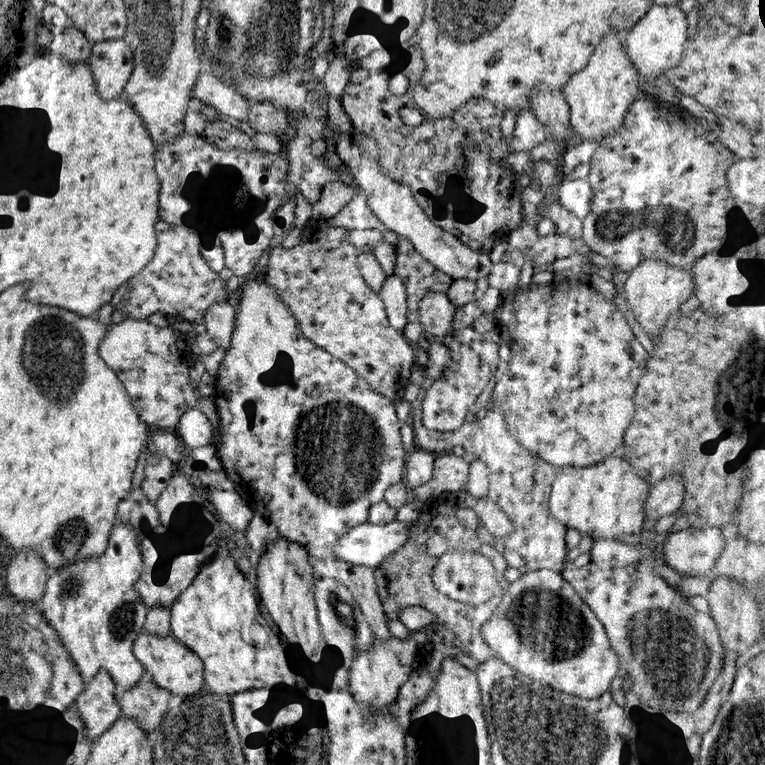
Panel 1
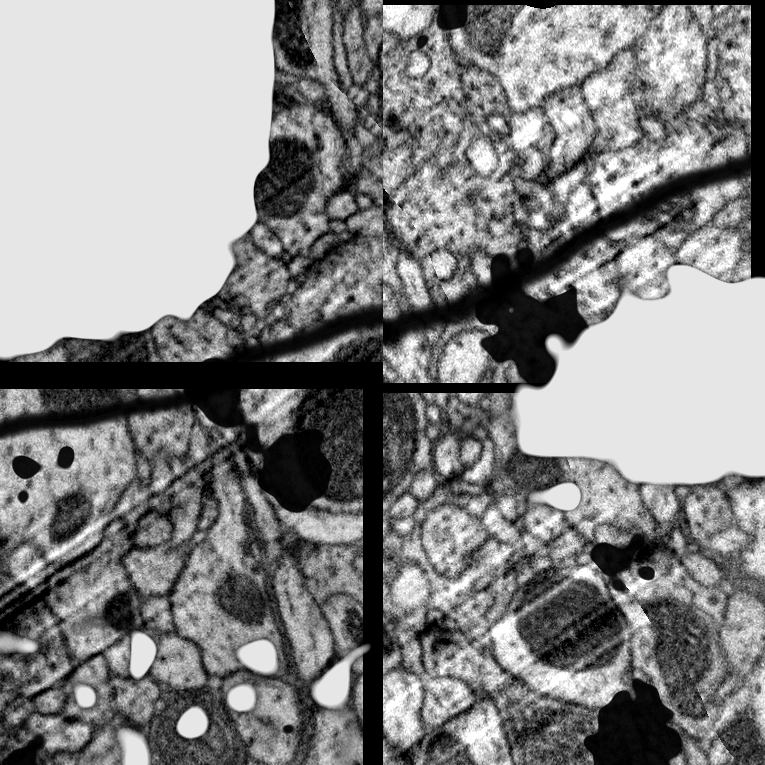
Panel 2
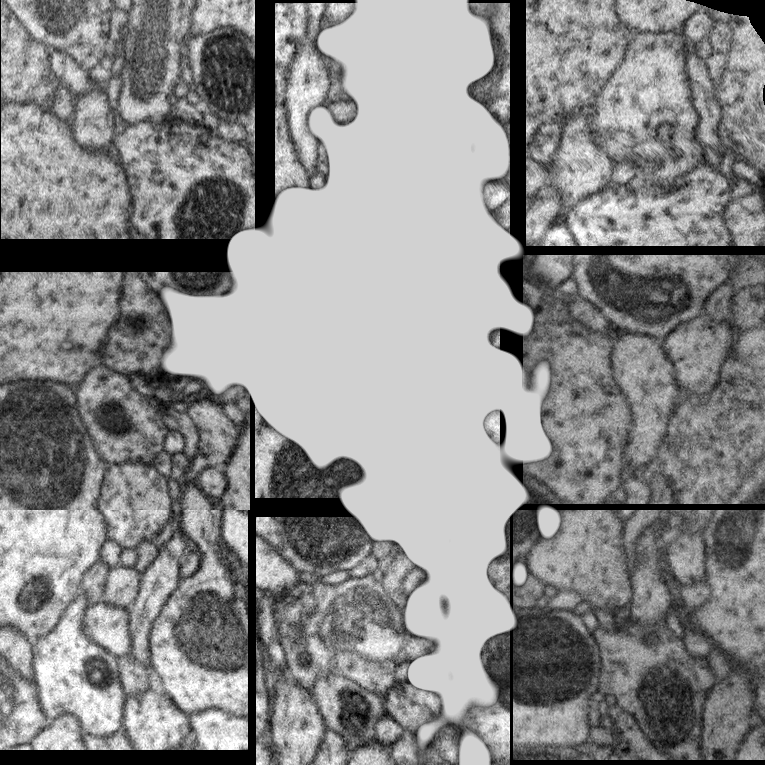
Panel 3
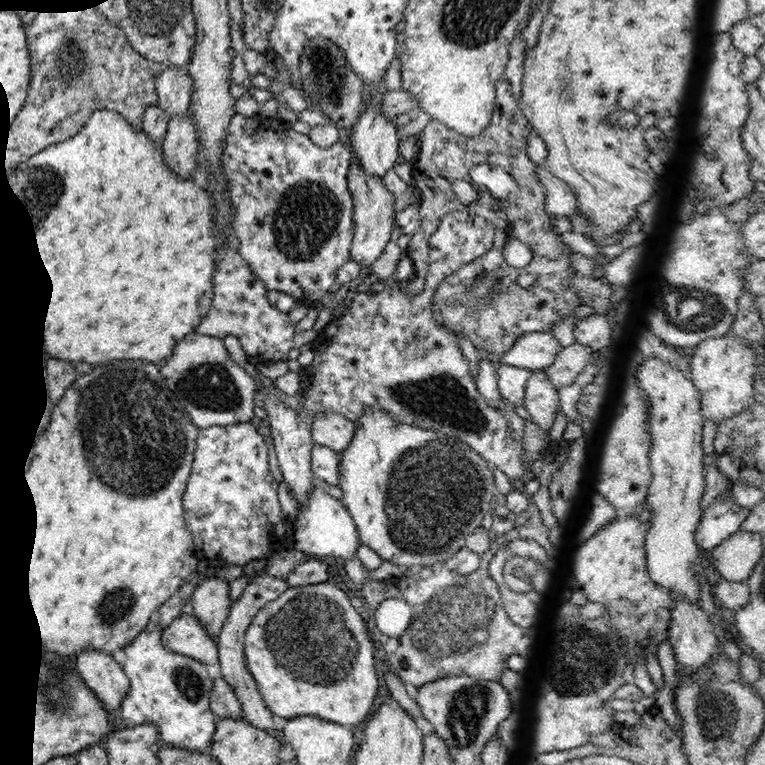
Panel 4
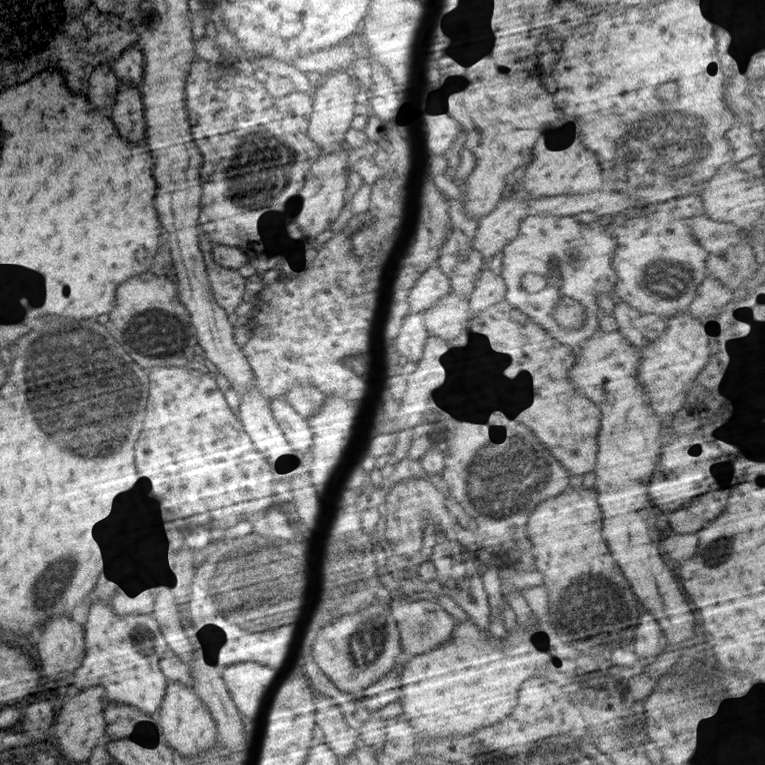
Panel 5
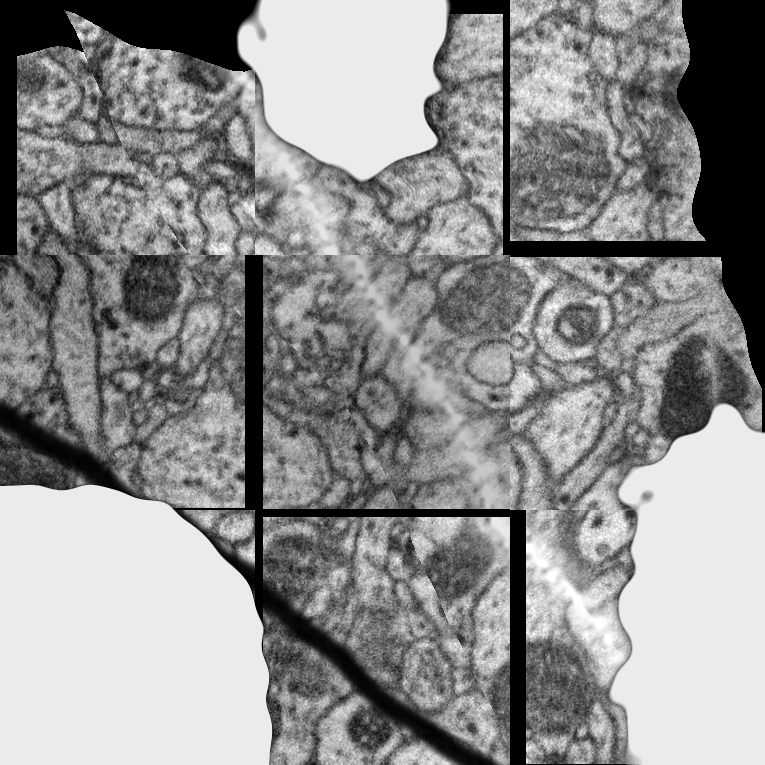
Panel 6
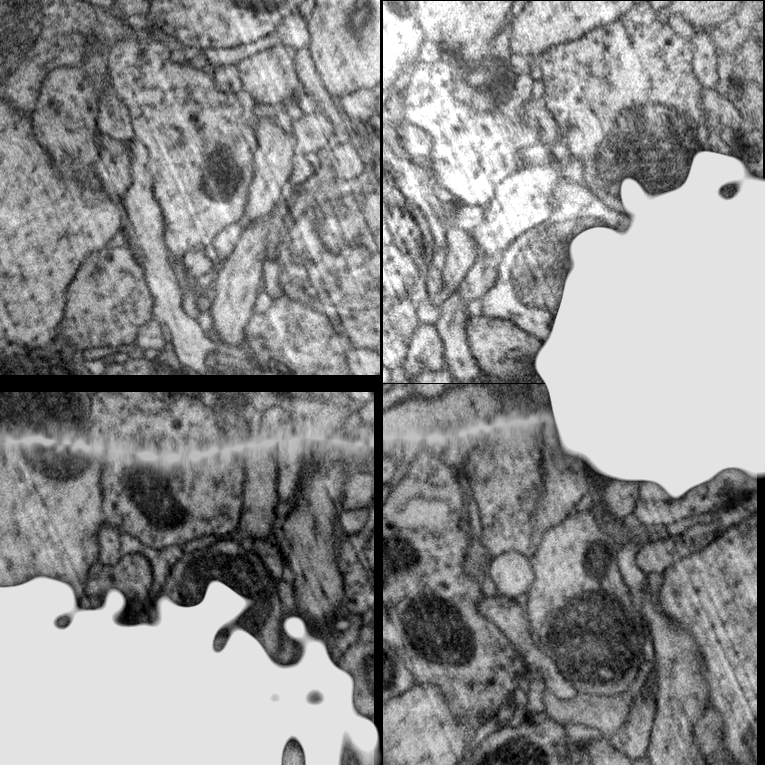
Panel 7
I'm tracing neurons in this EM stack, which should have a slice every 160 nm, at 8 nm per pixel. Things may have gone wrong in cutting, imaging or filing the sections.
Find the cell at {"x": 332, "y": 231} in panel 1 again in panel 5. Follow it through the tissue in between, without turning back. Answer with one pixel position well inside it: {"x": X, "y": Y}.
{"x": 326, "y": 330}

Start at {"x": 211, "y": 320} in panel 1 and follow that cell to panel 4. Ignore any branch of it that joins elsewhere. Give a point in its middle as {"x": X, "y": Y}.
{"x": 334, "y": 432}

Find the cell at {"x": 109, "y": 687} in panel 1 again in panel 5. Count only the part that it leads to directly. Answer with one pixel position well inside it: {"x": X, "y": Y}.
{"x": 80, "y": 728}

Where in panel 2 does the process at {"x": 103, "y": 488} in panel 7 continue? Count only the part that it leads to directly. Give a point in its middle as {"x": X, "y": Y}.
{"x": 160, "y": 420}

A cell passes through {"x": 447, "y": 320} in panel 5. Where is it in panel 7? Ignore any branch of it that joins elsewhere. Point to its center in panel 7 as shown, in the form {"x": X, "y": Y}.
{"x": 425, "y": 352}

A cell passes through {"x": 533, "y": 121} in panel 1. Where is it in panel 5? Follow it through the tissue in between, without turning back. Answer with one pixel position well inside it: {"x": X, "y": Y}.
{"x": 443, "y": 130}

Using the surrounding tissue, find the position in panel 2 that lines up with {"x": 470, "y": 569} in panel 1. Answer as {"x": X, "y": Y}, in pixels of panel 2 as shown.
{"x": 497, "y": 561}

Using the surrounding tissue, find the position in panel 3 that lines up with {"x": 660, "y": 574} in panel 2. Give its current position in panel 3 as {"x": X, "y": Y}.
{"x": 651, "y": 629}

